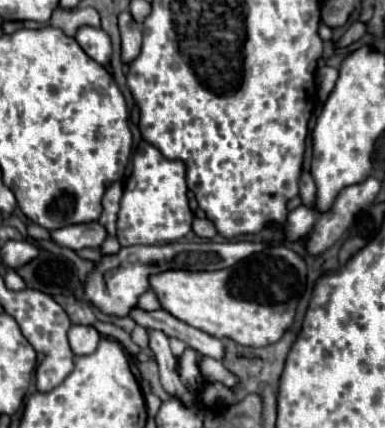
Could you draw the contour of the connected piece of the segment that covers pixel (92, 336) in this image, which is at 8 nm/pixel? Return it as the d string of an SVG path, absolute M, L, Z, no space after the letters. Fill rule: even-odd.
M72 325L68 331L68 341L74 355L90 355L98 347L100 335L94 327L88 325Z

